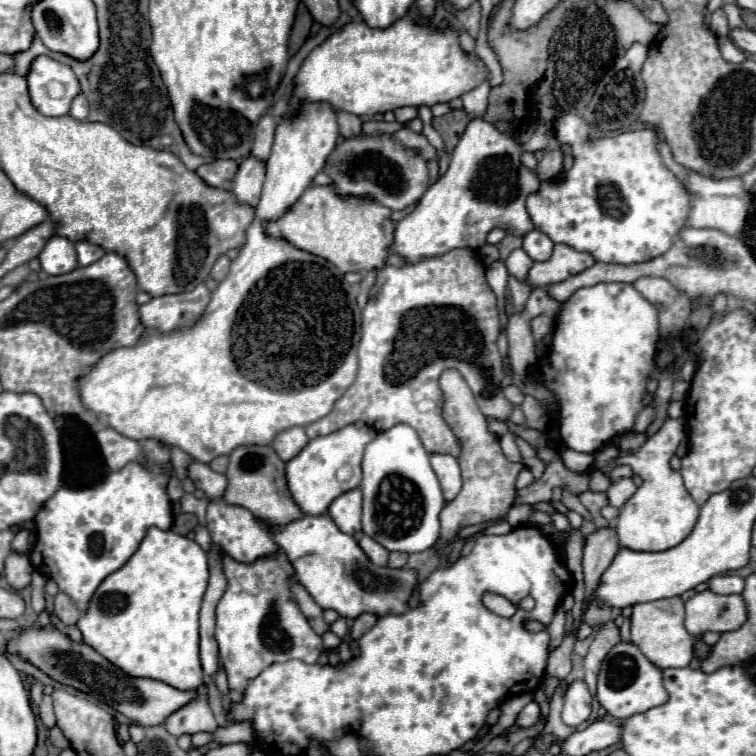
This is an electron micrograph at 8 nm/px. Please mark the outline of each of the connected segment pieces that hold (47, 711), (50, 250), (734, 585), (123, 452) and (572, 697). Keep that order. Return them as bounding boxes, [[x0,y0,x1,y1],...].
[[40,703,56,729],[38,235,78,275],[708,575,744,595],[96,427,142,471],[562,681,592,727]]

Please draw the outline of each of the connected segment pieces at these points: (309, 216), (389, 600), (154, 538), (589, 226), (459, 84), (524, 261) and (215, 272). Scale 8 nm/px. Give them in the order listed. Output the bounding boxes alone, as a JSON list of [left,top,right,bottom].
[[266,185,396,273],[268,515,418,619],[78,527,208,691],[528,113,690,265],[290,7,488,115],[506,249,534,281],[210,255,230,281]]

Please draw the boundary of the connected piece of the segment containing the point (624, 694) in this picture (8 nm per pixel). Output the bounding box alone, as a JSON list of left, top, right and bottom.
[598,643,666,719]

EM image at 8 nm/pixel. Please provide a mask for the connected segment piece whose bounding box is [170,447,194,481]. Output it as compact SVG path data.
M172 447L172 463L174 463L174 475L182 481L184 477L188 477L188 467L194 463L194 457L190 457L188 453L184 453L178 447Z

